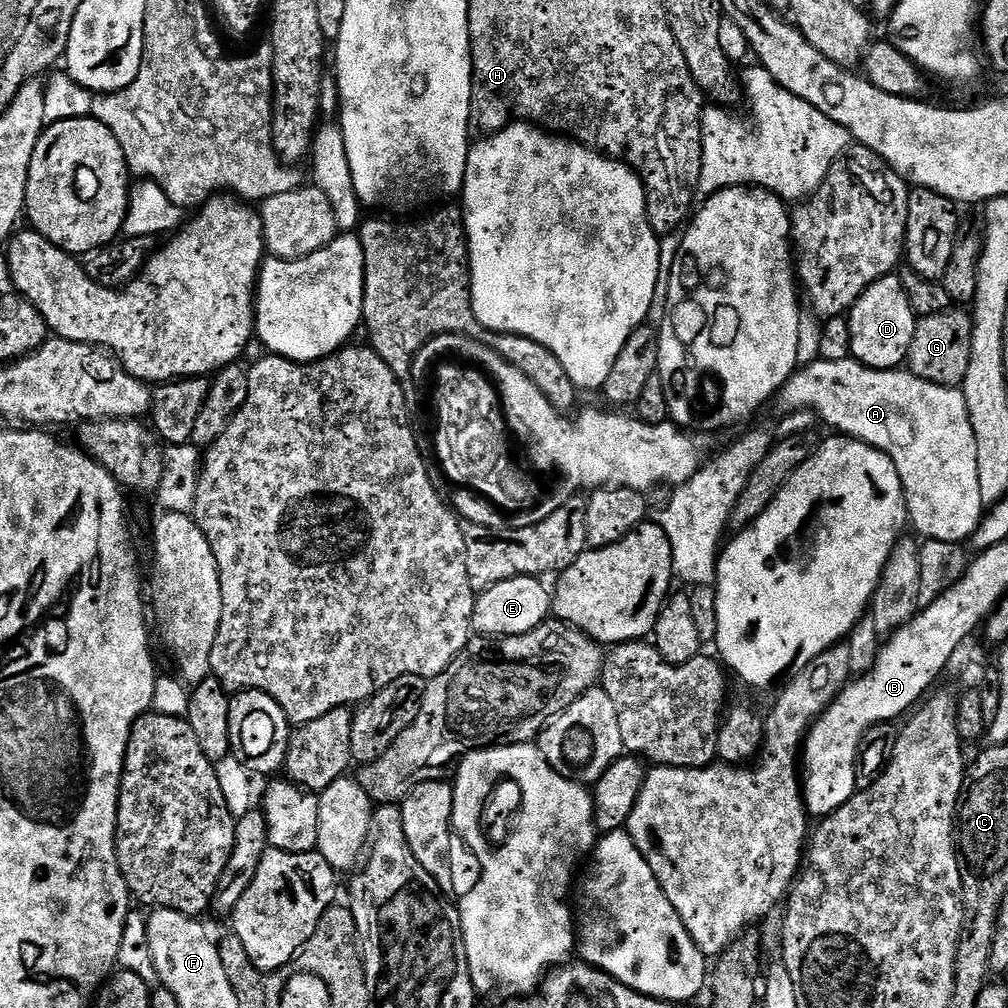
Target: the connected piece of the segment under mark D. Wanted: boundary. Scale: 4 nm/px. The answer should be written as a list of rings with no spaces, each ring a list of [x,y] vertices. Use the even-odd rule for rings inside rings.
[[[889,274],[873,282],[852,305],[847,320],[851,359],[878,370],[899,369],[905,363],[918,317],[912,311],[899,275]]]

